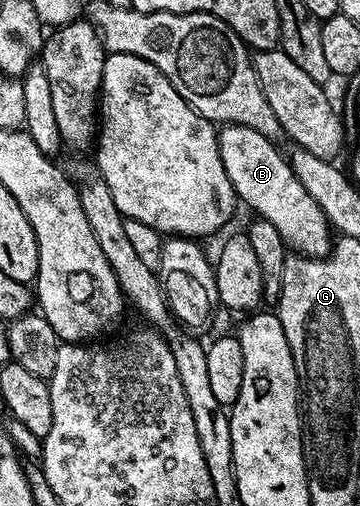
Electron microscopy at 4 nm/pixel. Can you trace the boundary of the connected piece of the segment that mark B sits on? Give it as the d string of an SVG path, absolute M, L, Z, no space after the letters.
M226 125L218 131L218 148L224 161L224 173L228 173L228 181L232 181L235 196L254 207L255 216L272 221L287 248L312 259L323 259L332 250L332 226L320 205L297 180L289 158L274 147L275 140L244 125Z

